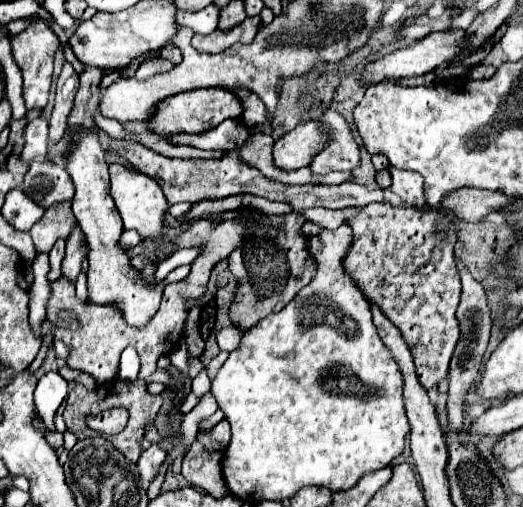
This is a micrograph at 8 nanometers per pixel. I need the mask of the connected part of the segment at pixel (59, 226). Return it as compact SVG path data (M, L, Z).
M68 200L68 202L60 202L56 206L48 208L46 214L40 218L40 222L36 222L36 226L32 226L30 236L32 236L36 250L50 252L54 242L58 238L68 240L76 226L78 226L78 222L72 214L70 200Z

